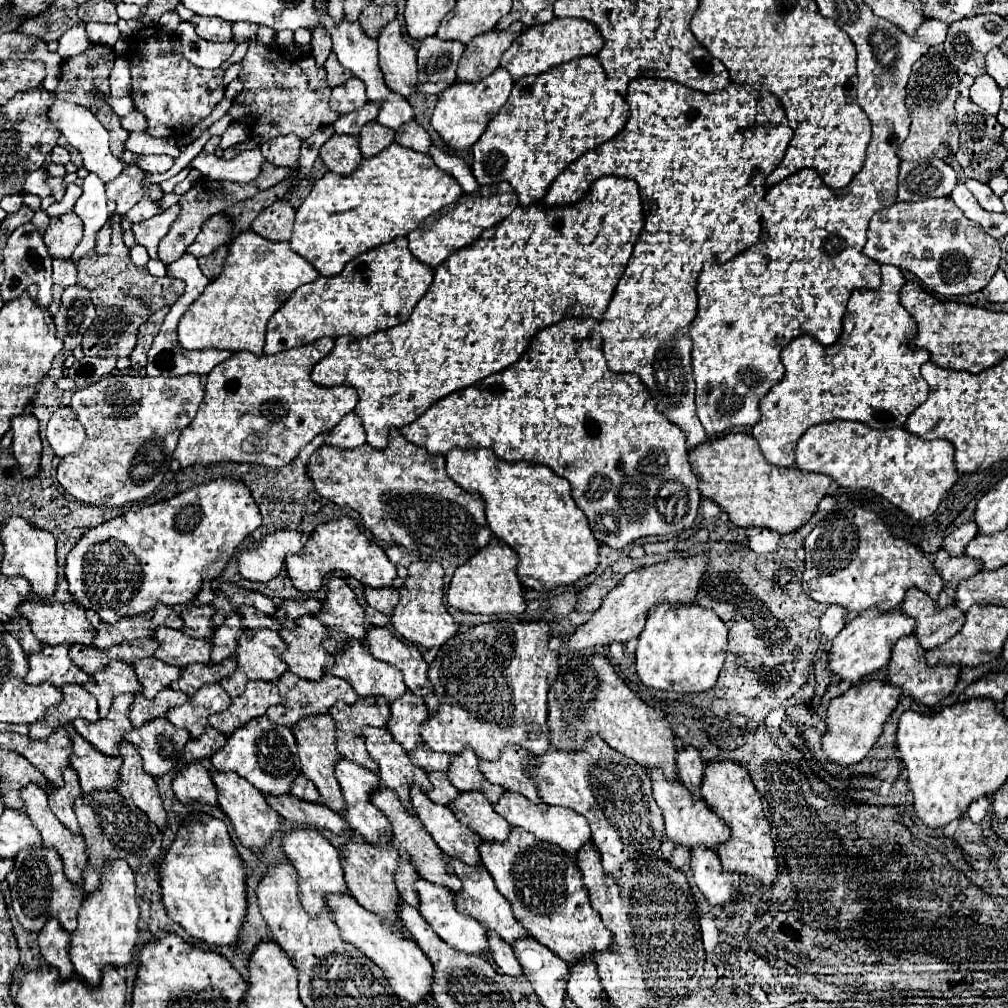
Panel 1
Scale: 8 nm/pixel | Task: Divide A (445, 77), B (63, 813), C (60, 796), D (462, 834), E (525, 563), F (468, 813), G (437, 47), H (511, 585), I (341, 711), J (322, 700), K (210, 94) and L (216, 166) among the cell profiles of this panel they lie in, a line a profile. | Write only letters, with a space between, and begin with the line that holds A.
A G
B C
D
E
F
H
I
J
K
L

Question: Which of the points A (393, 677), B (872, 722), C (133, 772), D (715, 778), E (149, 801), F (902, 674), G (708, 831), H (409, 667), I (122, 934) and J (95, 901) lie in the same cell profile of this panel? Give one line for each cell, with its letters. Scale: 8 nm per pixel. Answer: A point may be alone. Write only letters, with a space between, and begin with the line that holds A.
A
B
C E
D
F
G
H
I J

